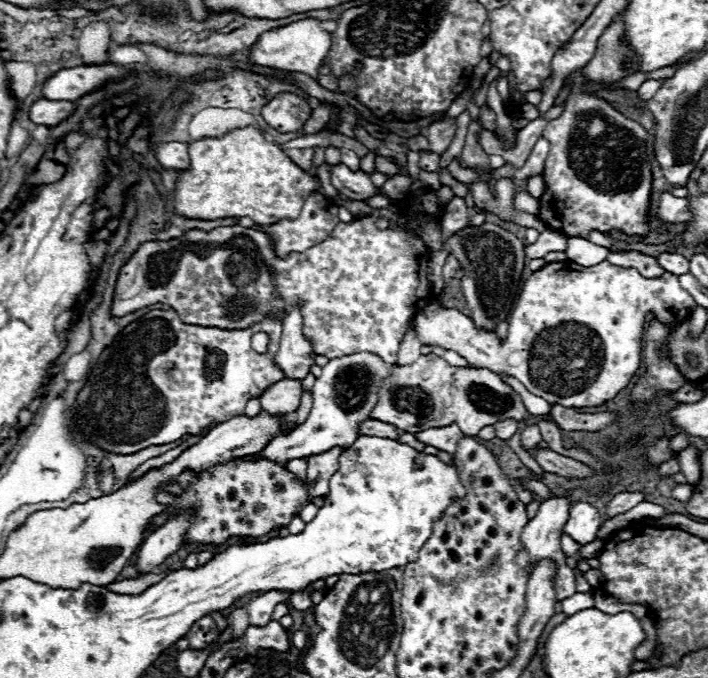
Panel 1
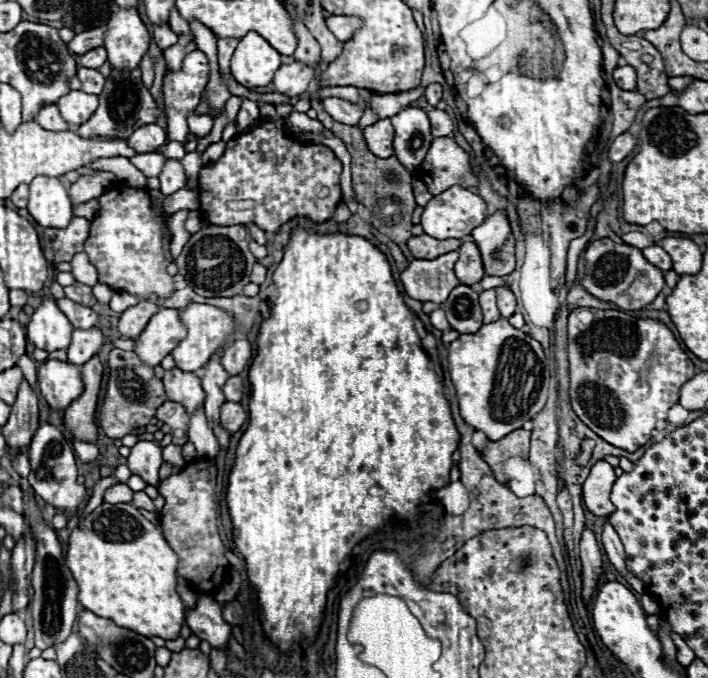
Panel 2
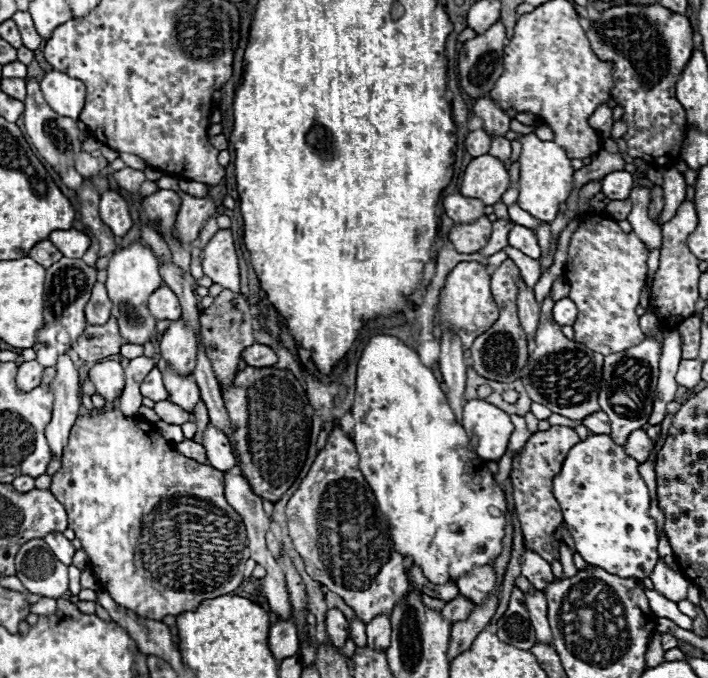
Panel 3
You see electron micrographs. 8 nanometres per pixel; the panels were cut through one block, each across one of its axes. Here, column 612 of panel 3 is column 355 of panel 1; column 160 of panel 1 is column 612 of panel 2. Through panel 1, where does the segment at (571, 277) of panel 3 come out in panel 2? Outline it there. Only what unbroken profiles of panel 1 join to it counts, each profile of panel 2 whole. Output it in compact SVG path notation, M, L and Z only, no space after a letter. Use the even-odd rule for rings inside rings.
M600 238L586 246L584 278L580 284L588 294L602 302L612 302L622 310L642 310L646 304L654 302L654 298L664 288L664 274L644 258L640 248L630 244L616 244L610 238Z

